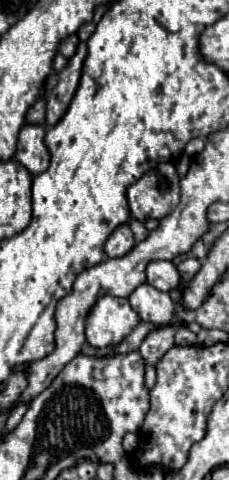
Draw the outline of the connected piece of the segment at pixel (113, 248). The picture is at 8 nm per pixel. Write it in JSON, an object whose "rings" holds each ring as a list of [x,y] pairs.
{"rings":[[[121,224],[121,226],[109,236],[109,240],[105,242],[105,254],[107,254],[109,258],[119,258],[119,256],[127,254],[133,246],[135,246],[135,240],[133,240],[133,234],[131,234],[129,224]]]}

